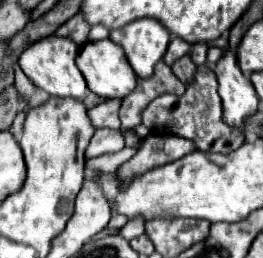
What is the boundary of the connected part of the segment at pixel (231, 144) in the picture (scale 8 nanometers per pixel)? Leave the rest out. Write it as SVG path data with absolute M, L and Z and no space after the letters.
M198 66L194 80L188 84L184 96L174 94L160 94L154 98L144 110L142 110L142 124L156 134L176 134L188 140L194 140L196 148L202 152L218 152L218 154L230 154L232 150L240 148L244 144L244 134L222 122L222 100L216 92L218 80L212 68Z

